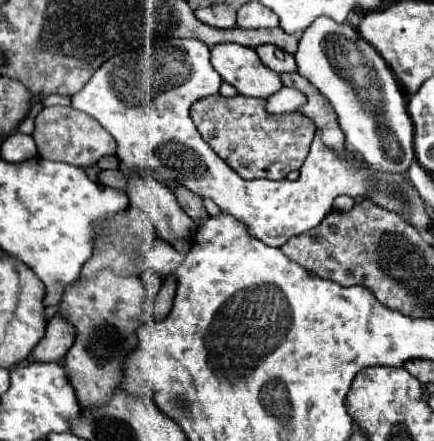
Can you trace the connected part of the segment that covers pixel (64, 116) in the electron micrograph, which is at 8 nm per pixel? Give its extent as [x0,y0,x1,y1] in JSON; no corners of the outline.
[32,106,116,168]

